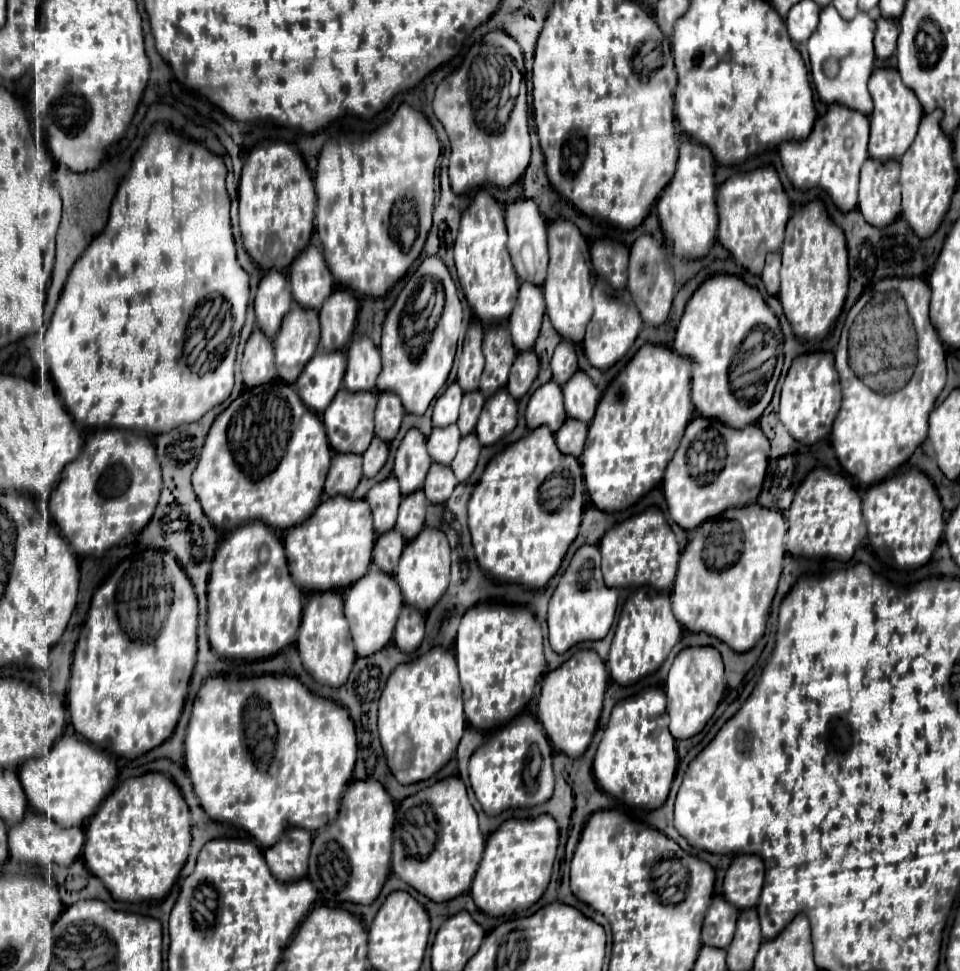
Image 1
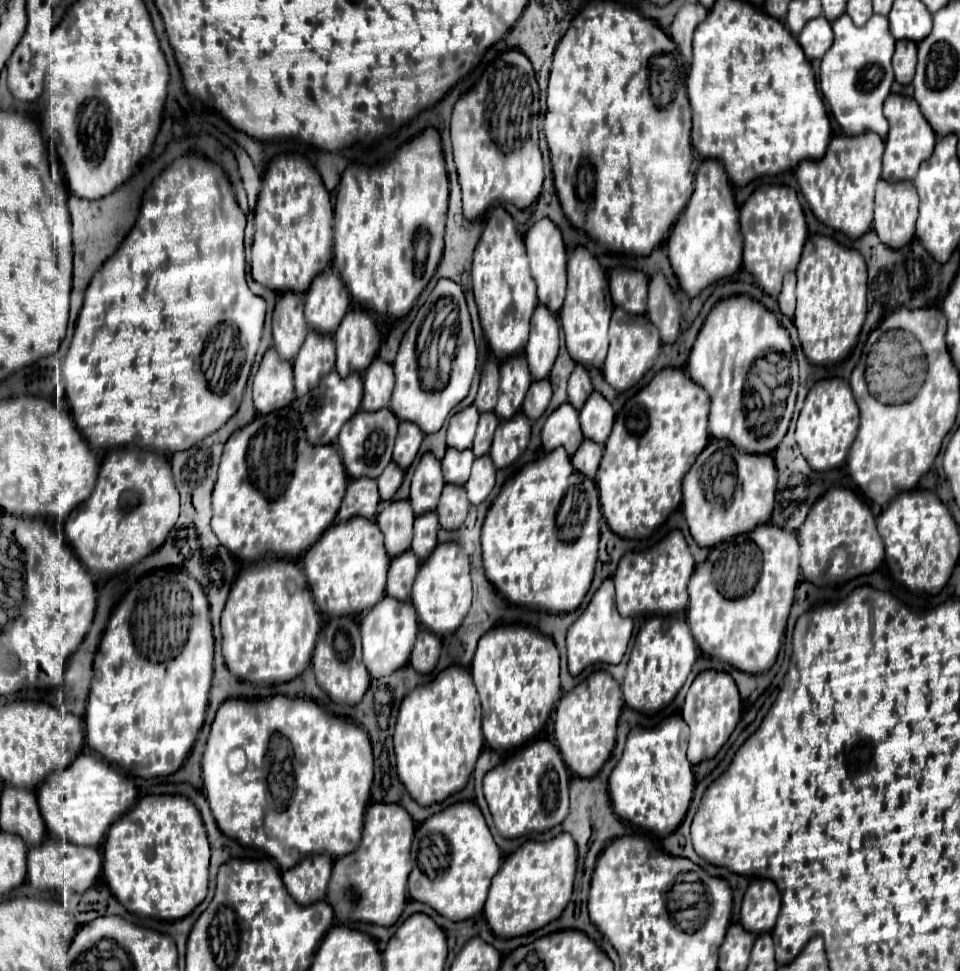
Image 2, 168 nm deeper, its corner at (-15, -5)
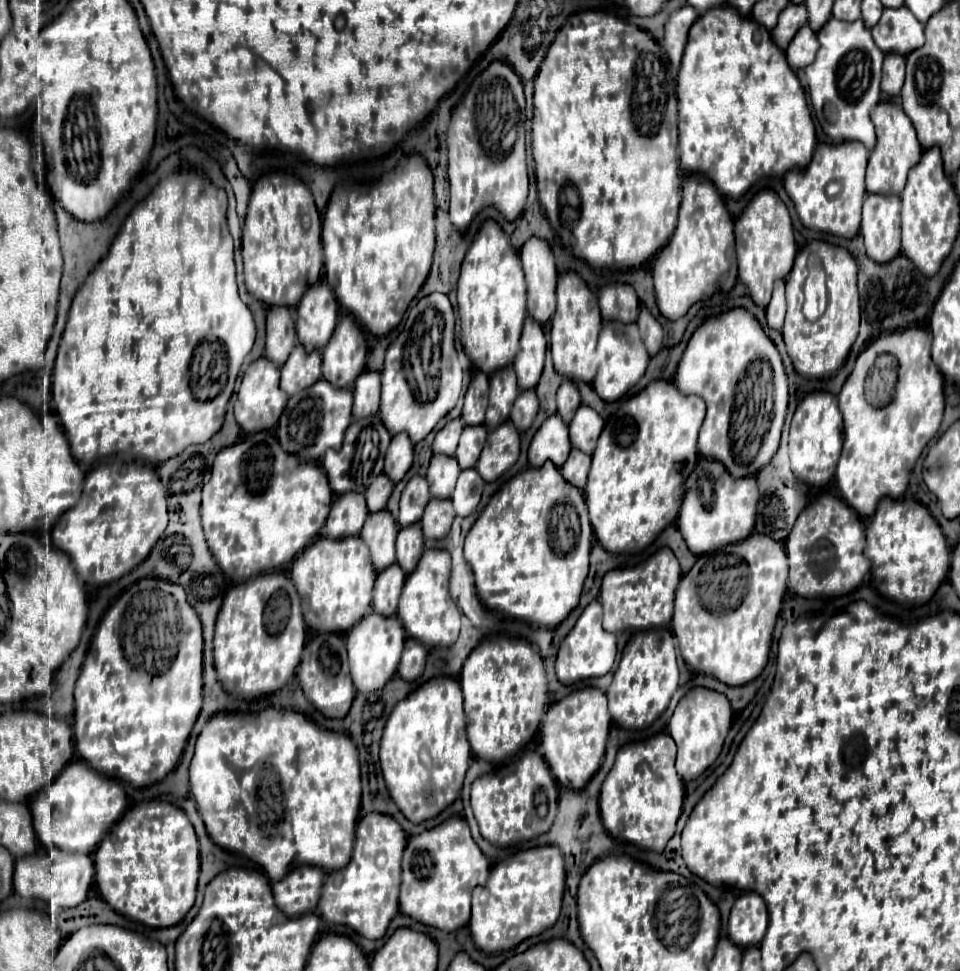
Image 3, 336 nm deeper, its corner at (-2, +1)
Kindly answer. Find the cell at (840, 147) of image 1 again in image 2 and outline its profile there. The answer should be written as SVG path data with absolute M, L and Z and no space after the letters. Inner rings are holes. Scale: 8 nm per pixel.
M875 132L859 136L835 136L827 154L819 160L803 160L797 166L797 182L805 194L813 214L827 226L845 232L849 238L859 238L871 230L875 184L881 178L881 156L885 142Z

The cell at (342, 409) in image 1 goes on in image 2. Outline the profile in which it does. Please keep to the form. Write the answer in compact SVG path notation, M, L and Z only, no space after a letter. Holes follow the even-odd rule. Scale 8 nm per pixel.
M383 408L377 412L359 410L351 418L351 422L347 422L347 426L343 426L337 446L339 446L341 458L343 458L345 470L351 478L361 478L361 476L377 478L385 470L385 466L391 462L397 424L399 424L399 418L395 418L395 414L389 408Z

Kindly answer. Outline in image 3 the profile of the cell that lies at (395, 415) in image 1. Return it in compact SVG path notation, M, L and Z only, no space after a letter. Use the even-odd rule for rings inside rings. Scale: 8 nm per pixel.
M394 436L390 442L390 448L386 452L386 462L384 462L384 474L398 484L406 472L412 466L412 444L406 440L406 436Z

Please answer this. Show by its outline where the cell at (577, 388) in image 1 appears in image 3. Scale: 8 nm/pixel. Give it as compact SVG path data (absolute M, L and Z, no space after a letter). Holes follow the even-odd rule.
M580 406L574 420L570 422L570 442L574 448L592 454L596 448L596 440L604 428L604 420L596 410L588 406Z

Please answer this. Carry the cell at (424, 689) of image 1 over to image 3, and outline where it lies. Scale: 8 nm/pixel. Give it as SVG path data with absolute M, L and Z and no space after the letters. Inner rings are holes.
M446 676L432 678L390 714L380 744L380 766L392 800L412 824L436 818L458 798L470 760L472 752L466 738L458 680ZM428 790L432 792L430 800L426 798Z

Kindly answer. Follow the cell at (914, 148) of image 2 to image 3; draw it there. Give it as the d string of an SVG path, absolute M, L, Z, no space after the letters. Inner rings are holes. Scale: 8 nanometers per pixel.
M880 102L870 114L876 128L876 148L868 158L866 170L866 192L868 194L896 194L900 196L906 186L906 176L912 166L918 164L922 148L918 148L918 138L914 136L914 126L900 106L892 102Z

